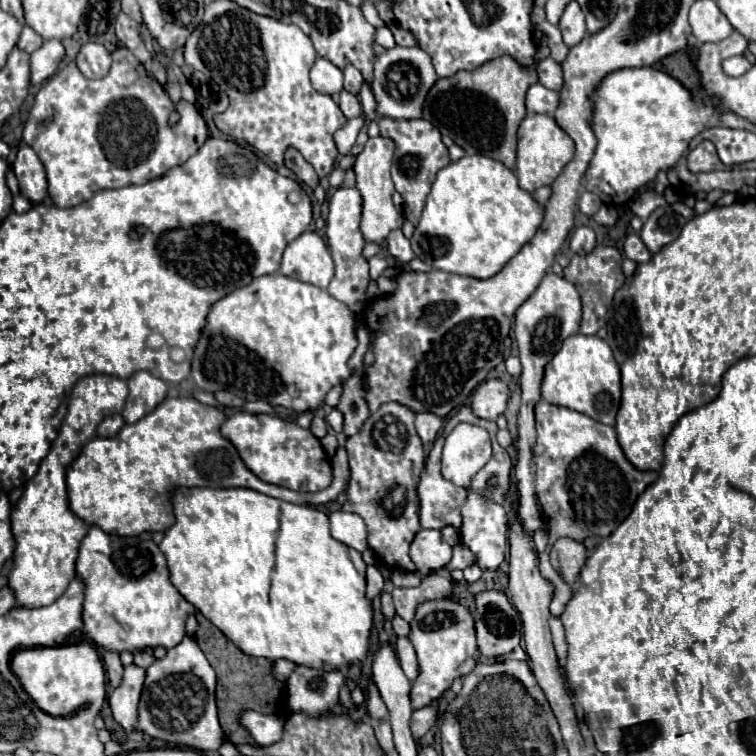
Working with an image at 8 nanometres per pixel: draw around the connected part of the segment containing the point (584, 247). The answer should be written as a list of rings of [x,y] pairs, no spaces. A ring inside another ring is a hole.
[[[578,227],[574,233],[572,233],[572,239],[570,239],[570,249],[574,253],[580,253],[580,255],[586,255],[594,249],[596,245],[596,235],[590,227]]]

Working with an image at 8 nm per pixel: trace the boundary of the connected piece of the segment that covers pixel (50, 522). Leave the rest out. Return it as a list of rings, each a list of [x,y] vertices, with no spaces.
[[[86,375],[82,377],[70,395],[68,413],[60,427],[50,455],[40,463],[38,473],[26,485],[24,495],[12,509],[12,535],[16,541],[14,565],[8,575],[8,587],[16,597],[18,607],[36,609],[52,605],[74,579],[74,561],[78,557],[78,545],[88,533],[88,527],[68,507],[66,495],[66,467],[80,449],[96,437],[96,427],[104,419],[104,411],[120,413],[128,397],[128,385],[114,375]]]

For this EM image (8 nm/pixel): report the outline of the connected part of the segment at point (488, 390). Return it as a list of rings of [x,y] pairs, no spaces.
[[[486,379],[478,385],[478,389],[472,395],[472,413],[480,419],[496,421],[500,413],[506,411],[506,401],[508,401],[508,387],[500,379]]]

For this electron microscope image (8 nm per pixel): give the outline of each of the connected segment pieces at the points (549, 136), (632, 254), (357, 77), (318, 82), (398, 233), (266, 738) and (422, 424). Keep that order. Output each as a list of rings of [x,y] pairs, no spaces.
[[[526,115],[518,129],[518,159],[516,159],[516,177],[524,191],[532,193],[538,187],[552,185],[560,175],[564,165],[574,157],[572,139],[556,125],[548,115]]]
[[[630,233],[624,241],[624,253],[628,259],[636,261],[636,263],[644,263],[650,259],[650,251],[646,249],[646,245],[642,243],[642,239],[636,233]]]
[[[346,65],[344,67],[344,89],[346,91],[352,91],[354,95],[358,95],[360,91],[360,85],[362,85],[362,73],[354,67],[354,65]]]
[[[318,57],[310,69],[310,79],[316,91],[334,95],[342,91],[342,71],[324,57]]]
[[[394,229],[394,231],[390,231],[386,243],[388,243],[388,251],[390,251],[390,255],[394,255],[398,261],[408,263],[408,261],[414,257],[414,253],[412,253],[412,249],[410,249],[410,241],[404,237],[402,229]]]
[[[244,711],[240,721],[250,731],[250,737],[260,747],[268,747],[268,745],[276,743],[280,739],[282,727],[284,727],[284,721],[280,717],[262,715],[262,713],[256,713],[256,711]]]
[[[418,413],[414,423],[416,423],[416,431],[418,431],[422,443],[434,441],[436,435],[438,435],[438,431],[440,431],[440,427],[442,427],[440,417],[436,417],[432,413]]]

